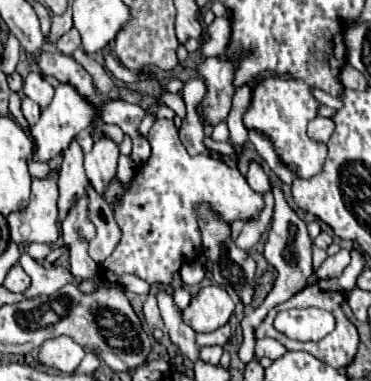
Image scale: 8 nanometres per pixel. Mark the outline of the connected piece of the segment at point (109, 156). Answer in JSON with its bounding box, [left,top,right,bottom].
[84,136,120,194]

